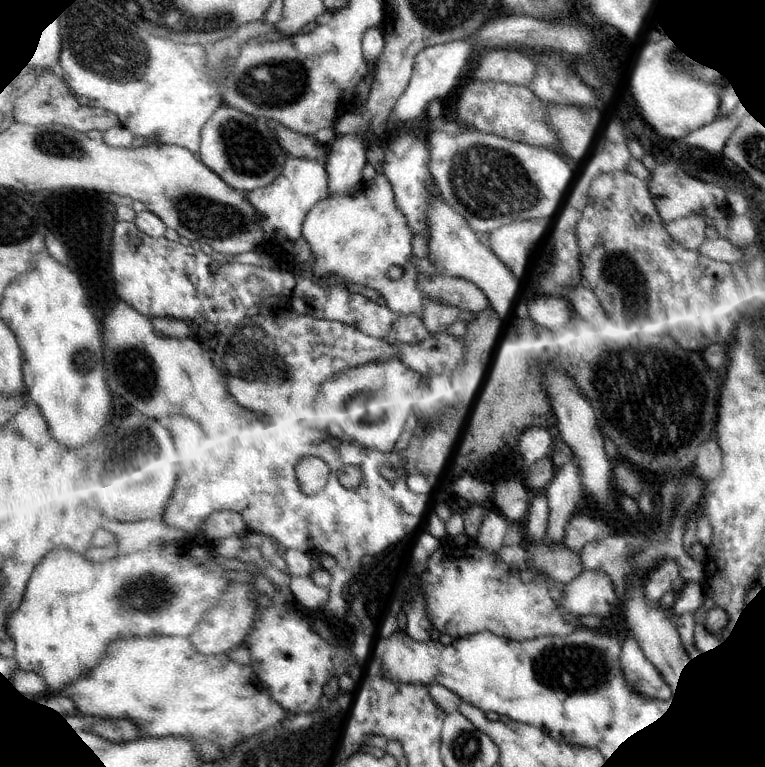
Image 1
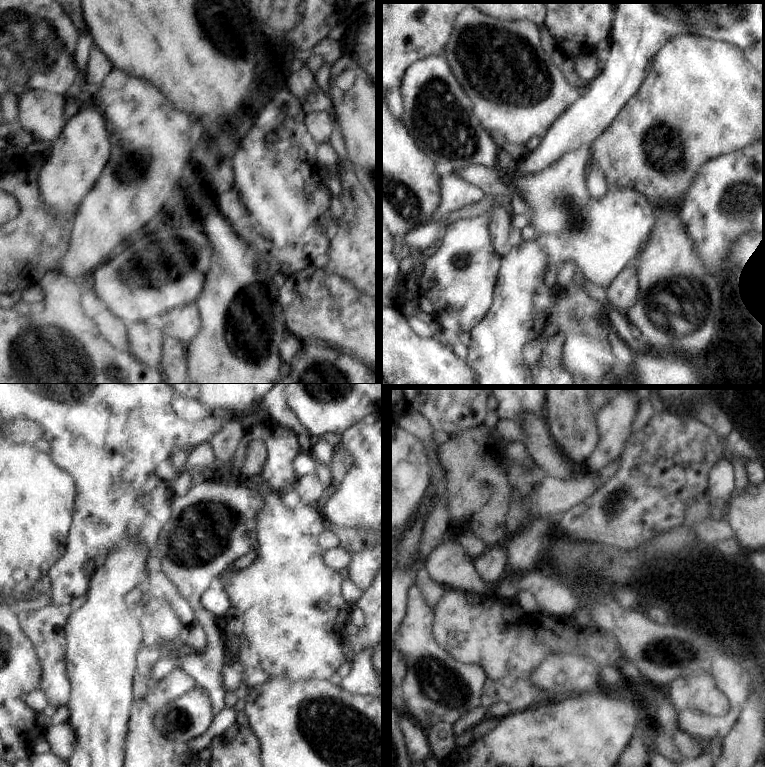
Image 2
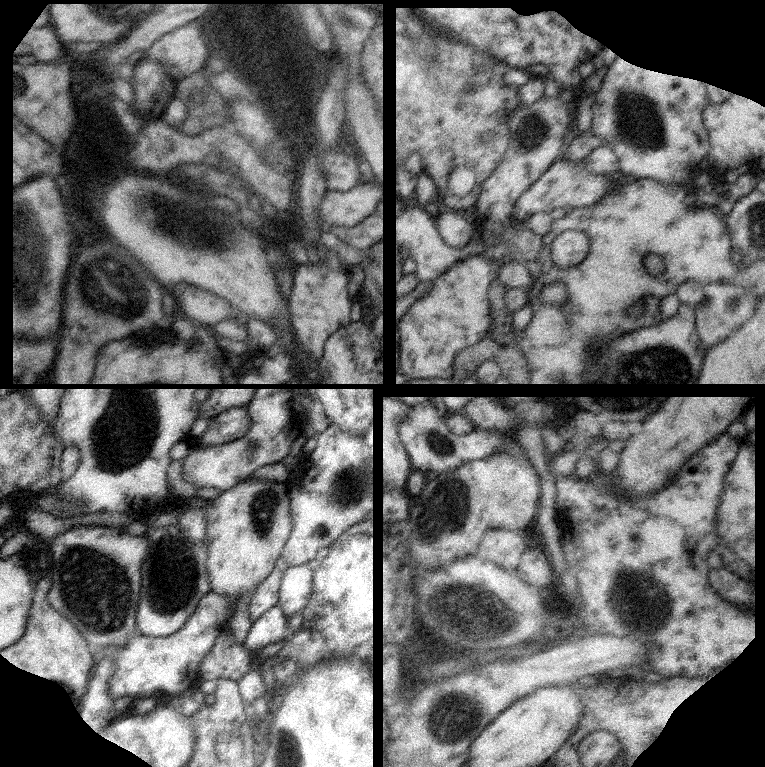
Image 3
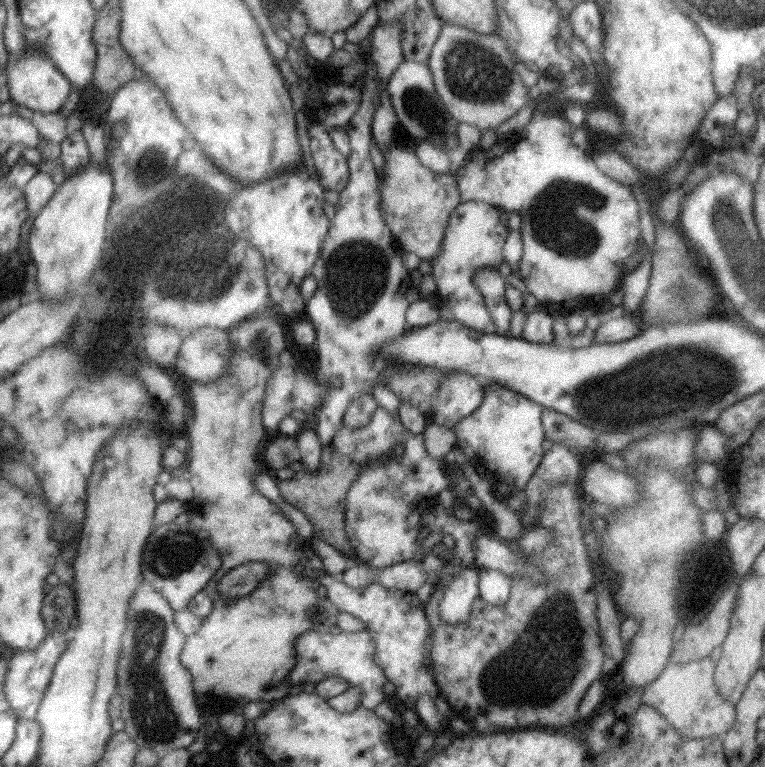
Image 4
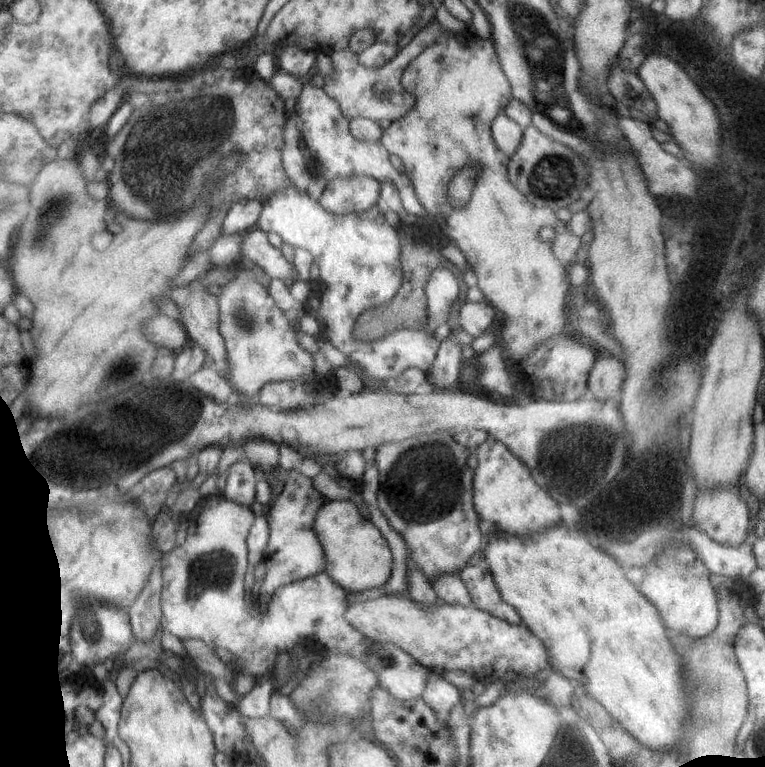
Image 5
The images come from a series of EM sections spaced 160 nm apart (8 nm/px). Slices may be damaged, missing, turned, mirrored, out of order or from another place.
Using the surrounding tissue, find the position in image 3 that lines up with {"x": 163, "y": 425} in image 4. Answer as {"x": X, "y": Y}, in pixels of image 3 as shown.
{"x": 575, "y": 501}

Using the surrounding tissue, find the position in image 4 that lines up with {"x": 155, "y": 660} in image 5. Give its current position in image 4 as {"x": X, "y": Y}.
{"x": 651, "y": 142}

